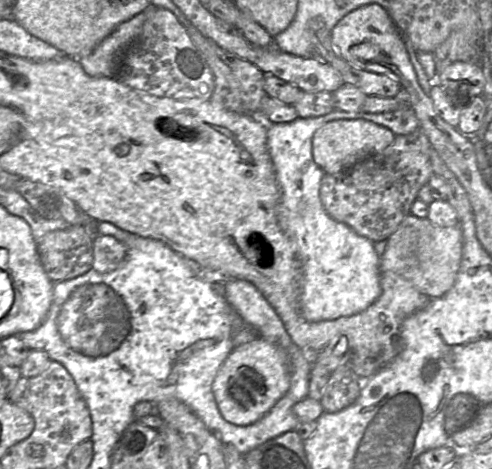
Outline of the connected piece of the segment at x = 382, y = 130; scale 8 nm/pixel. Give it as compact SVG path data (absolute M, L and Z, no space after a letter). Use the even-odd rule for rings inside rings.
M364 119L331 121L313 135L313 160L325 174L338 174L359 161L382 152L394 141L395 136L388 128Z

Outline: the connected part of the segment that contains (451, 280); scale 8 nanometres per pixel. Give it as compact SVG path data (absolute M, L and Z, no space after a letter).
M411 213L403 219L396 231L388 238L386 252L381 256L381 270L392 271L409 280L419 291L430 299L446 294L454 285L459 271L463 248L463 235L458 225L440 227L427 217L419 218Z

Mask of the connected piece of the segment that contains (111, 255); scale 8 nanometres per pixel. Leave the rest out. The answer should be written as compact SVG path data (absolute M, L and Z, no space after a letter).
M98 234L93 238L92 269L107 273L117 269L125 260L126 247L110 235Z

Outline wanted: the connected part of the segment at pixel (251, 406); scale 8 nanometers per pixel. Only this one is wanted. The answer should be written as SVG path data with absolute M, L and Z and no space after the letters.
M259 336L230 352L215 376L212 391L222 417L231 424L247 426L265 416L289 387L290 366L286 352Z

